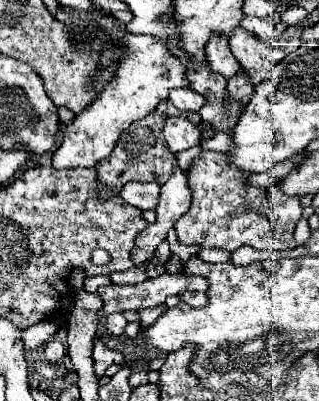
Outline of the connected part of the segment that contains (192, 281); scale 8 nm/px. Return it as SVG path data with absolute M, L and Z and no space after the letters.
M163 273L161 277L147 279L137 285L115 285L109 283L105 287L97 289L97 295L103 301L103 311L115 313L115 311L141 311L149 307L159 307L165 303L169 295L181 295L183 291L205 291L207 279L199 277L187 277L183 273L169 275Z

